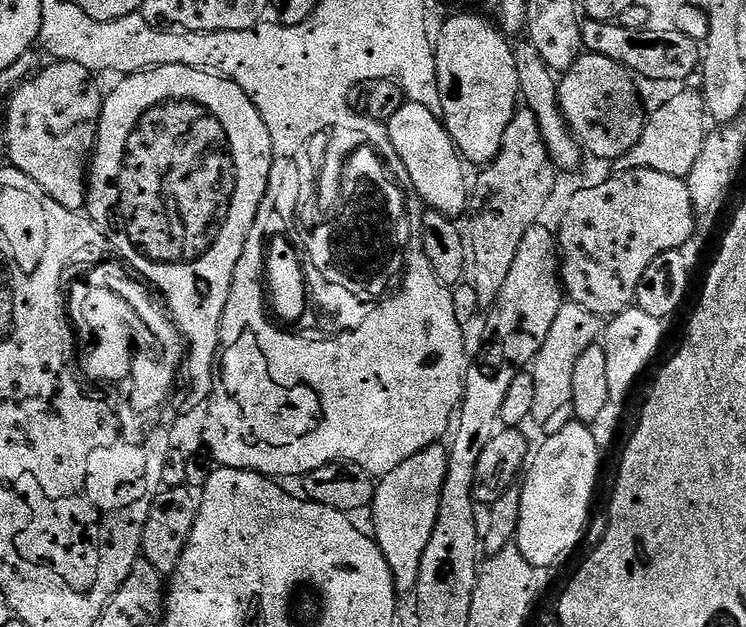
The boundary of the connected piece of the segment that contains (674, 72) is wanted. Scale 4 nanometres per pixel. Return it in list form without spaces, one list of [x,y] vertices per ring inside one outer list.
[[[585,19],[580,25],[580,43],[585,53],[602,58],[610,58],[618,62],[633,77],[644,80],[665,80],[672,84],[675,80],[684,80],[687,76],[695,77],[700,67],[702,55],[701,45],[685,32],[671,30],[672,32],[652,32],[653,30],[626,30],[618,22],[605,22],[603,20]]]

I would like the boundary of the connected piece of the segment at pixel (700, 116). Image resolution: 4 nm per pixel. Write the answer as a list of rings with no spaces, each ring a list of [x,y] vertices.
[[[699,91],[676,92],[665,104],[651,109],[645,119],[642,138],[626,155],[614,162],[616,172],[629,172],[635,168],[658,170],[658,174],[670,174],[686,178],[690,170],[694,170],[694,162],[698,162],[698,154],[706,139],[704,124],[709,123],[708,114],[704,110],[704,97]]]

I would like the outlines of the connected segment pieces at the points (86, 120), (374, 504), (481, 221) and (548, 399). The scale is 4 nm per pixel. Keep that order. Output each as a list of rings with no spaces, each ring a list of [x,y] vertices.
[[[63,62],[49,63],[49,68],[41,70],[37,76],[29,78],[25,84],[20,84],[12,92],[12,97],[8,100],[8,113],[4,116],[4,144],[8,147],[7,163],[11,167],[16,168],[22,174],[26,174],[26,178],[30,178],[36,184],[44,195],[49,196],[54,202],[58,202],[58,206],[68,208],[72,212],[79,213],[86,204],[86,169],[89,167],[90,153],[93,151],[96,143],[96,125],[100,121],[100,106],[102,103],[101,93],[96,93],[96,88],[91,84],[90,74],[82,66],[77,64],[66,64]]]
[[[437,442],[431,448],[423,448],[418,454],[406,458],[406,462],[379,477],[370,501],[373,532],[371,535],[393,577],[412,578],[420,569],[420,554],[430,535],[428,504],[435,505],[439,501],[440,488],[444,485],[447,469],[447,447]]]
[[[517,111],[506,126],[506,134],[496,157],[479,169],[480,177],[471,181],[466,221],[468,244],[472,247],[472,288],[485,306],[491,305],[502,290],[506,274],[522,234],[537,223],[544,203],[552,196],[557,169],[540,138],[540,127],[532,112]]]
[[[571,302],[561,303],[546,342],[536,352],[528,370],[528,375],[534,386],[531,408],[528,411],[528,424],[534,428],[544,427],[563,407],[572,400],[572,380],[574,364],[589,346],[597,343],[603,333],[601,317],[590,314],[585,308]]]

